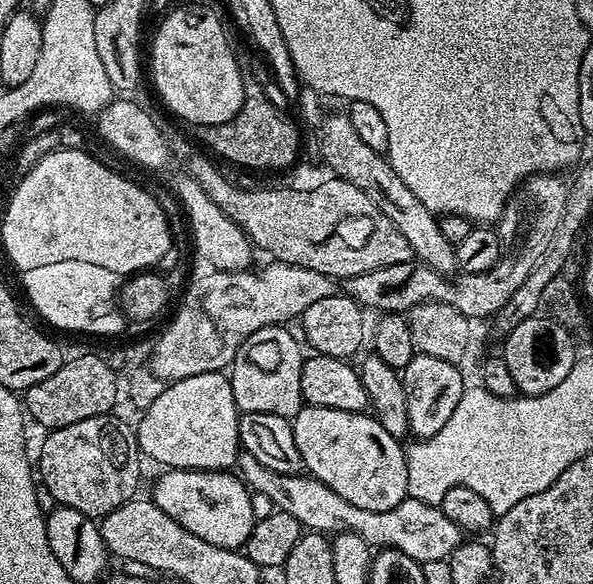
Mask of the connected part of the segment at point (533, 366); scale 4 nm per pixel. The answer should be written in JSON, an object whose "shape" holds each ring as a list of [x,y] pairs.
{"shape":[[[536,315],[525,319],[525,323],[517,323],[502,345],[501,356],[505,367],[509,367],[513,375],[516,390],[529,397],[539,397],[553,391],[553,387],[557,387],[557,383],[569,375],[577,360],[576,338],[565,327],[561,327],[561,323],[546,315]]]}

